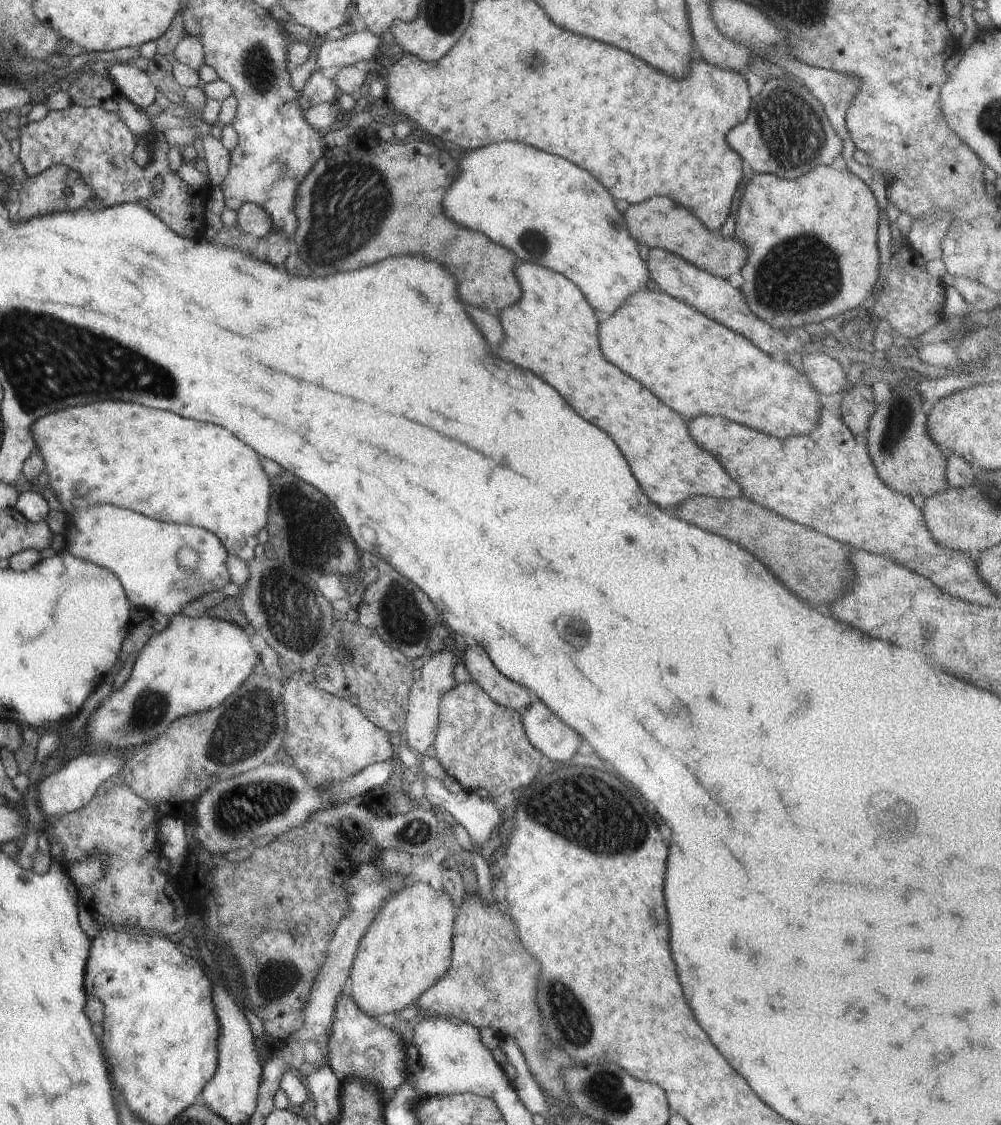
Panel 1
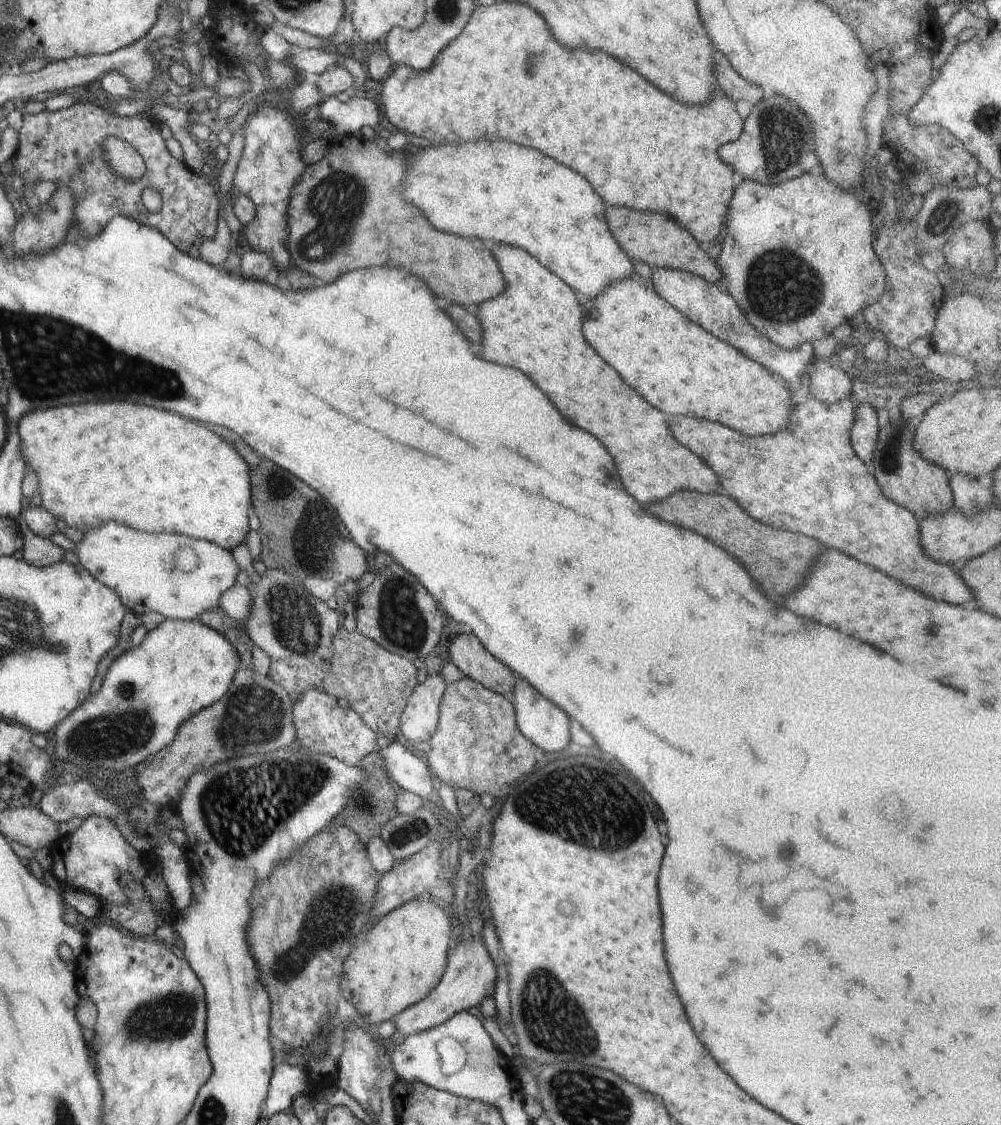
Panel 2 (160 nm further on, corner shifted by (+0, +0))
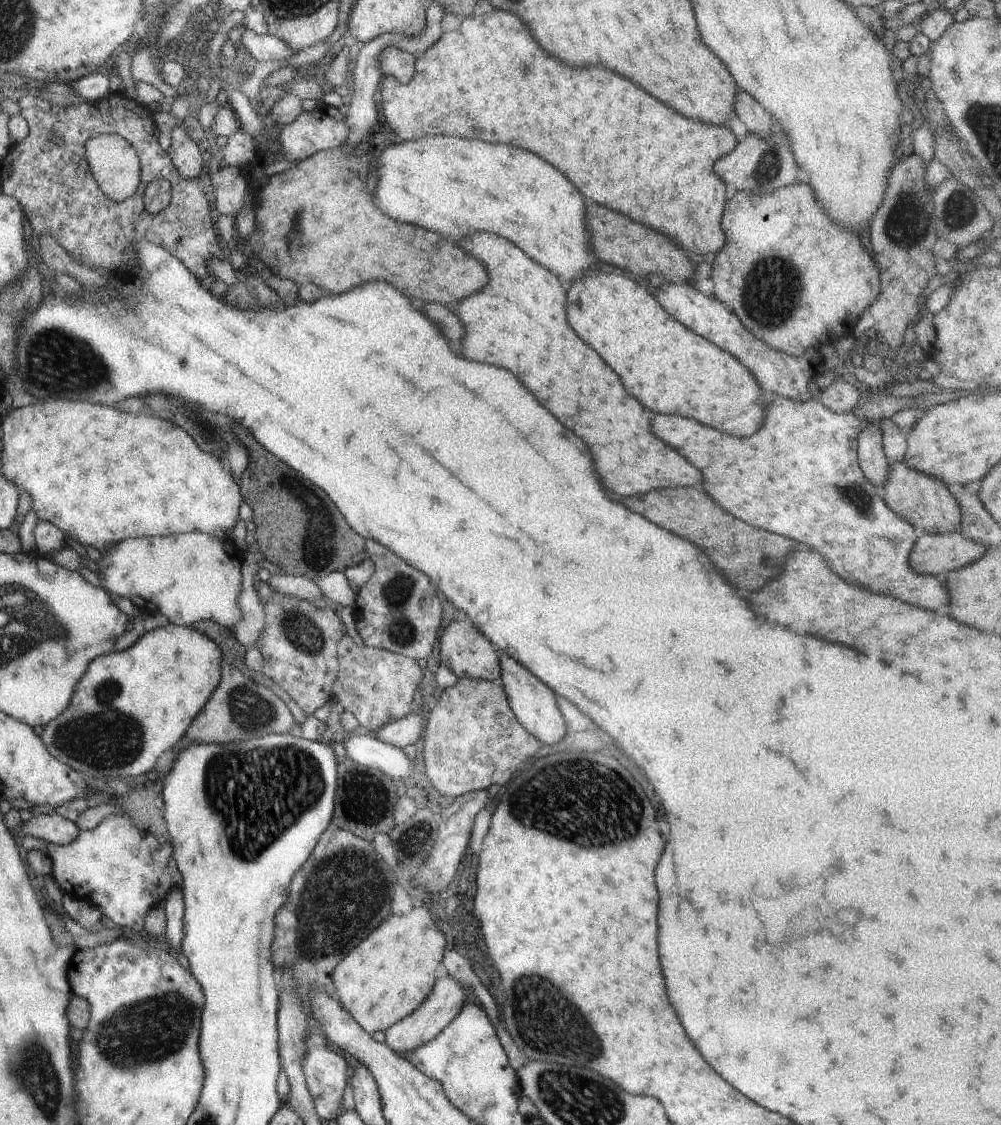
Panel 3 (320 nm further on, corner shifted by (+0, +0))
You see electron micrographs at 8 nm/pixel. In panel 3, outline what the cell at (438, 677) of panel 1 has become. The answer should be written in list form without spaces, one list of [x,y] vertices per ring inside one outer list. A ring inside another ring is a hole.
[[[423,704],[419,709],[410,712],[404,718],[390,721],[388,724],[381,726],[373,732],[374,736],[379,741],[399,749],[410,744],[416,744],[423,736],[422,724],[426,724],[419,714],[422,713],[421,708],[423,708]]]

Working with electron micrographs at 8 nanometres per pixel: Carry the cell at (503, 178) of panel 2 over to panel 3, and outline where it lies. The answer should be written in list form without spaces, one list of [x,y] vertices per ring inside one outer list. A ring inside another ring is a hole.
[[[438,136],[438,138],[421,138],[415,141],[402,141],[401,143],[392,143],[385,147],[378,156],[378,160],[375,161],[374,167],[370,167],[370,171],[376,168],[376,174],[378,174],[378,186],[374,190],[373,196],[376,200],[376,206],[388,214],[390,218],[398,220],[398,222],[410,222],[410,224],[418,224],[426,230],[432,230],[432,232],[438,232],[442,236],[452,236],[451,240],[456,236],[470,236],[470,234],[476,234],[476,232],[490,232],[490,234],[498,234],[510,242],[514,242],[522,252],[526,252],[526,256],[530,256],[538,264],[549,269],[556,276],[564,276],[568,280],[574,280],[574,278],[580,278],[582,270],[586,270],[597,262],[591,252],[594,251],[589,244],[589,232],[587,231],[584,222],[584,200],[582,200],[582,194],[576,190],[574,184],[570,184],[554,166],[550,166],[548,162],[544,162],[542,158],[538,158],[536,154],[532,152],[526,152],[526,150],[520,150],[520,148],[514,148],[514,146],[502,146],[502,144],[484,144],[484,142],[478,142],[478,140],[460,140],[460,138],[446,138],[446,136]]]

